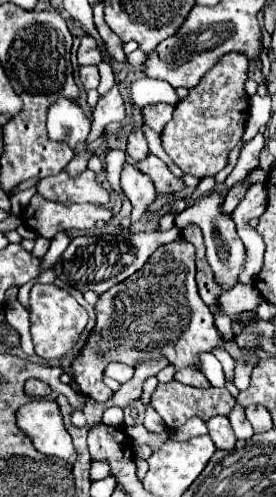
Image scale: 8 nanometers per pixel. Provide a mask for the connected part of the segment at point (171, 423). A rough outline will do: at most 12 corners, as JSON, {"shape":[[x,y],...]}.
{"shape":[[159,384],[151,406],[169,430],[189,418],[227,416],[225,388]]}

